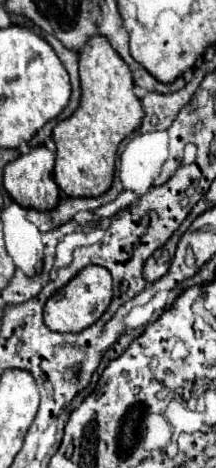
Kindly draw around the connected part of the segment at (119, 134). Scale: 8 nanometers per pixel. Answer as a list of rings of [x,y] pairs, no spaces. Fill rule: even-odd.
[[[92,37],[80,51],[80,85],[82,99],[78,111],[60,121],[52,131],[52,139],[58,147],[54,179],[68,197],[100,197],[112,187],[120,143],[140,127],[144,111],[140,99],[134,95],[128,65],[106,37]]]

